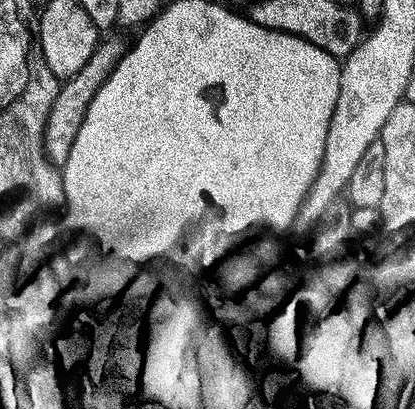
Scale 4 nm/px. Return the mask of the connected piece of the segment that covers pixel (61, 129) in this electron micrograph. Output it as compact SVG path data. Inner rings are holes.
M102 39L98 43L97 49L91 54L91 58L87 58L83 70L68 77L58 87L55 102L51 102L51 114L47 114L47 126L45 127L45 157L53 164L63 166L67 162L67 154L71 152L75 134L79 132L79 126L83 124L91 98L95 98L101 83L108 78L111 69L121 61L121 55L125 52L126 47L126 41Z

